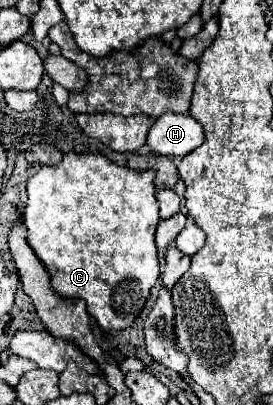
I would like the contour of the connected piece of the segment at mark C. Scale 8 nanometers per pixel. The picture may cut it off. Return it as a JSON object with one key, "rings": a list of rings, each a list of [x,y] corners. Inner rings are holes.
{"rings":[[[64,154],[58,166],[42,166],[34,178],[28,180],[28,204],[24,212],[28,242],[36,256],[42,258],[58,294],[82,298],[104,332],[128,328],[144,308],[146,298],[156,284],[158,254],[154,232],[160,216],[154,198],[154,178],[154,170],[118,166],[100,154]]]}

